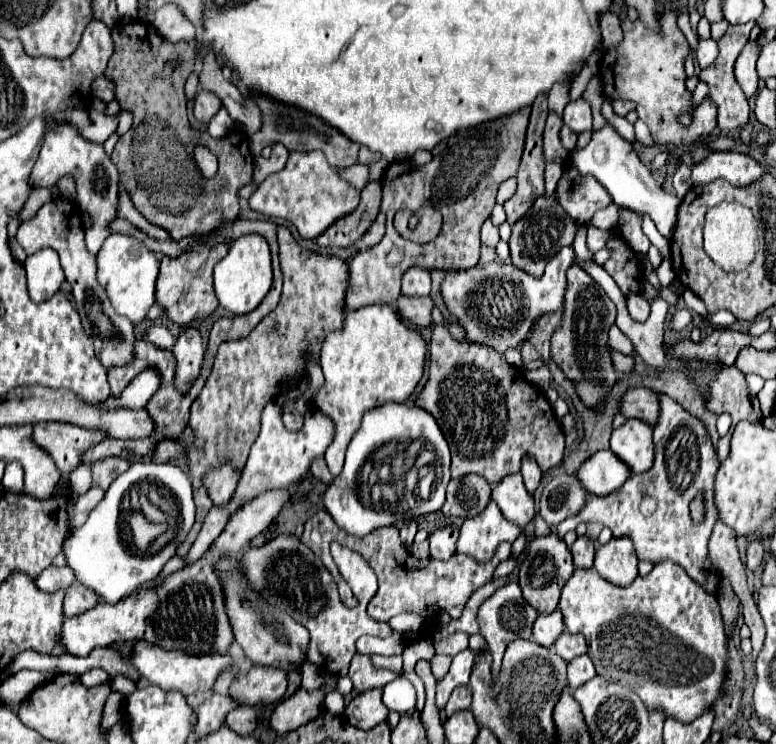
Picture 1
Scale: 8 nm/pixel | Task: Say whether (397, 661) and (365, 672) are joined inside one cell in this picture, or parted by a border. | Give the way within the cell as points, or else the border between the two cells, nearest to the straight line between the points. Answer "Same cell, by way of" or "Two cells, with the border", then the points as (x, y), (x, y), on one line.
Two cells, with the border (371, 656), (373, 665), (376, 668), (393, 670), (394, 672), (400, 672), (401, 670), (403, 670)

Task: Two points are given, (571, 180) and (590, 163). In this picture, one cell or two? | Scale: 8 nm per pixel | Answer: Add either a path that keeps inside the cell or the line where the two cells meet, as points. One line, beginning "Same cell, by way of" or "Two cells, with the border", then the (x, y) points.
Two cells, with the border (566, 164), (573, 166), (581, 175), (590, 175), (596, 178), (596, 180), (600, 182), (600, 184), (608, 191), (609, 197), (612, 197), (613, 203)

